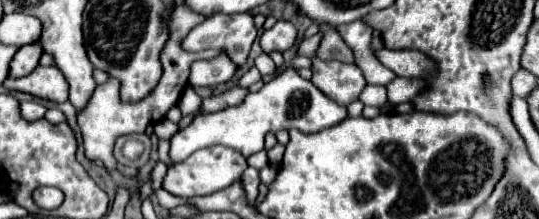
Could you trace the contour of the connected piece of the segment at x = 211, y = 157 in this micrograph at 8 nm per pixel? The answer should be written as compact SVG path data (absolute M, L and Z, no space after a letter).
M205 148L193 152L187 160L173 164L167 168L163 178L163 188L177 198L193 198L193 196L209 196L217 190L225 190L233 182L241 178L245 170L245 158L235 152L227 152L227 148Z

